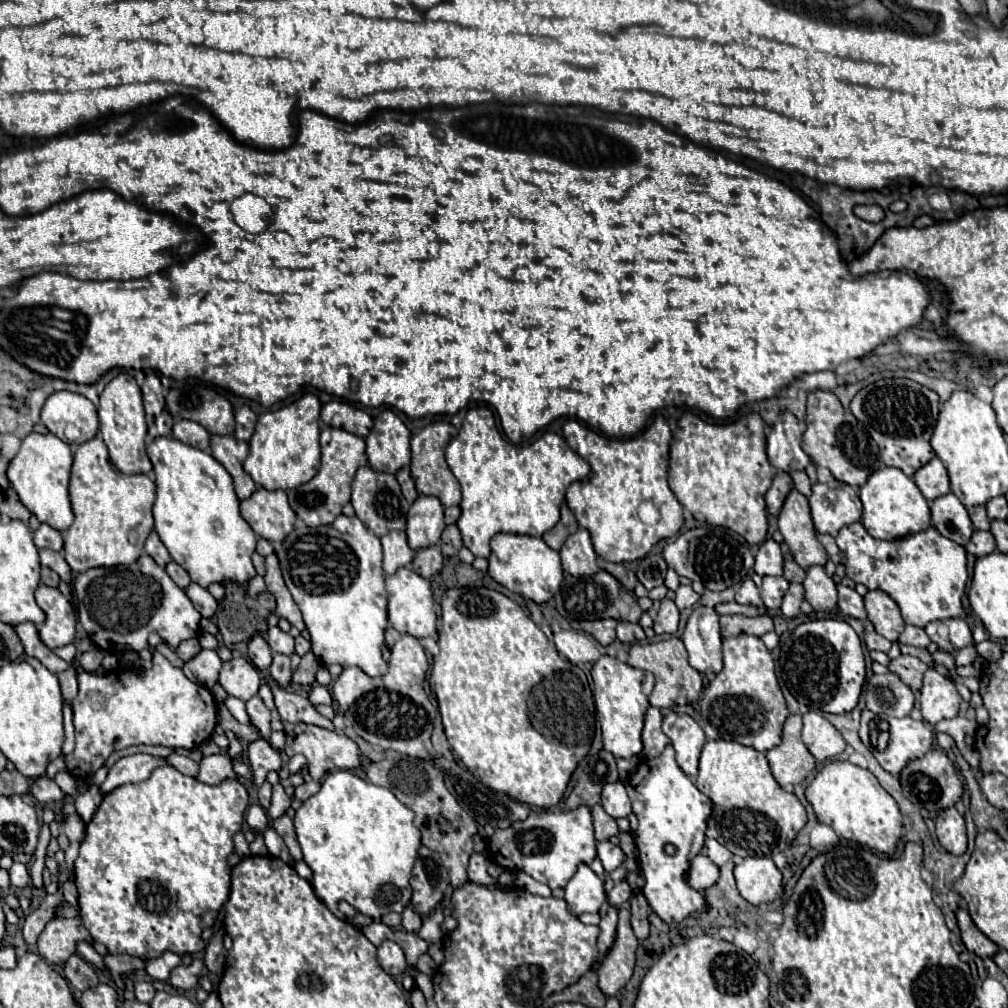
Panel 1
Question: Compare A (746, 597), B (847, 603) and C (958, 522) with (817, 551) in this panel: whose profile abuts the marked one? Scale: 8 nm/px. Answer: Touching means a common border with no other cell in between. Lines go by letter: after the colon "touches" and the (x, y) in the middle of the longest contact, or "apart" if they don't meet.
A: apart
B: apart
C: apart

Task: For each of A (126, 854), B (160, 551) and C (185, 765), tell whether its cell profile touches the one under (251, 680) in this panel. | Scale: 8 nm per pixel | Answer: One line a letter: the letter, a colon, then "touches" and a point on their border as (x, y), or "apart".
A: apart
B: apart
C: apart

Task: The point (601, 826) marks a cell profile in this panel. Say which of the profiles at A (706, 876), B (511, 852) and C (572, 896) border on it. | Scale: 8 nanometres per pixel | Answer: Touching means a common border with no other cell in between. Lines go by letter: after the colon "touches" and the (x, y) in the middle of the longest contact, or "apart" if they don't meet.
A: apart
B: touches (592, 823)
C: apart

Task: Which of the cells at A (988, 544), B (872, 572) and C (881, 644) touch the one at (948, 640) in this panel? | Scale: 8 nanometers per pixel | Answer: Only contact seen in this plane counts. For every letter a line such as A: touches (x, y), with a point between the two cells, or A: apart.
A: apart
B: touches (942, 619)
C: apart

